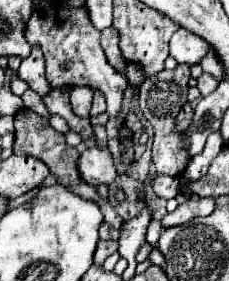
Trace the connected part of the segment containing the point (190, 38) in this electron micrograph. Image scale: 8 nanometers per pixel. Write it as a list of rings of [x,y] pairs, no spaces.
[[[180,27],[170,39],[170,55],[178,63],[186,63],[186,65],[200,63],[200,59],[206,55],[206,51],[208,51],[208,43],[204,39],[200,39],[200,35],[196,35],[184,27]]]

